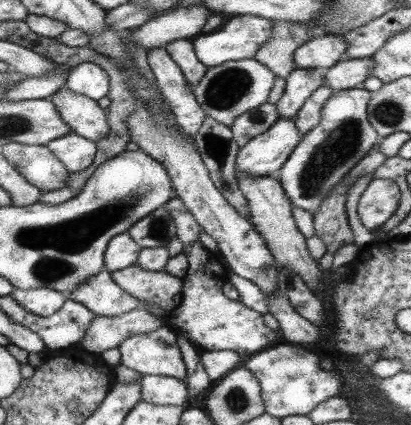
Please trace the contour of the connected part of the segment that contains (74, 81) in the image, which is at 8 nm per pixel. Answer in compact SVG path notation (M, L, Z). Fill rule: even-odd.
M81 62L68 69L63 86L73 93L82 94L96 101L107 94L109 78L101 66L91 62Z

